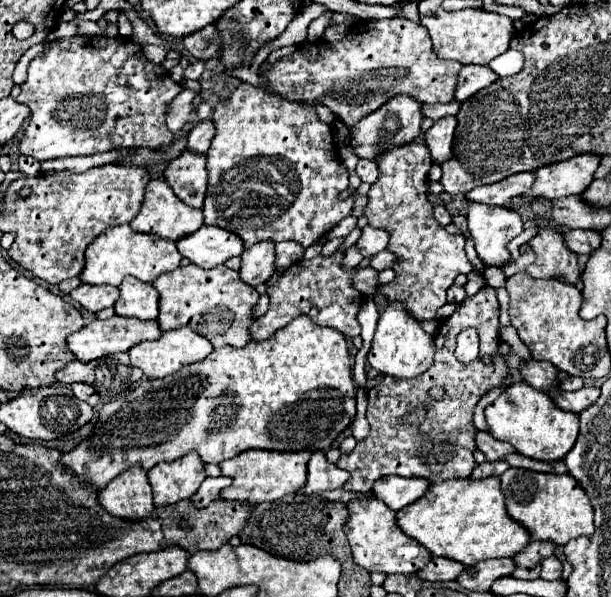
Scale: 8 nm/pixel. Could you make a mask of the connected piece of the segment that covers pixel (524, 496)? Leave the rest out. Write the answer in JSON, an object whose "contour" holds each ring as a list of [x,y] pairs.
{"contour":[[[508,469],[500,475],[500,487],[506,497],[506,511],[510,519],[518,521],[530,533],[532,541],[550,541],[554,545],[566,545],[570,539],[594,533],[594,515],[590,499],[568,473],[548,475],[524,469]]]}

